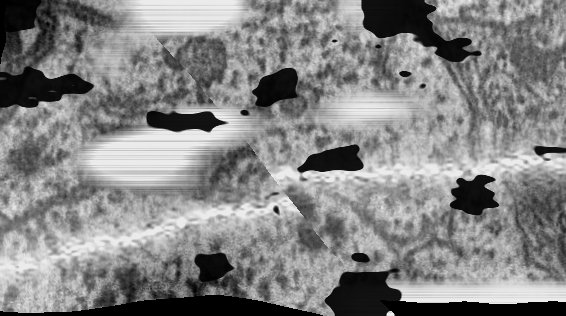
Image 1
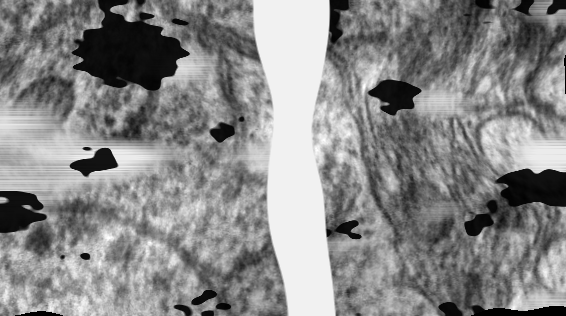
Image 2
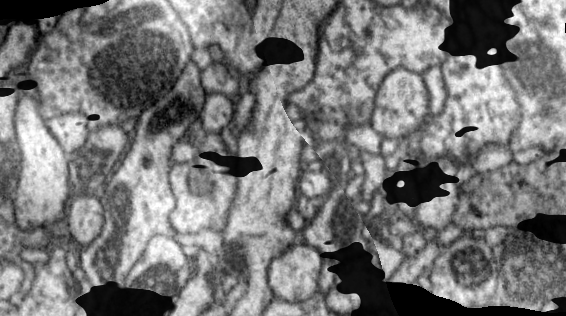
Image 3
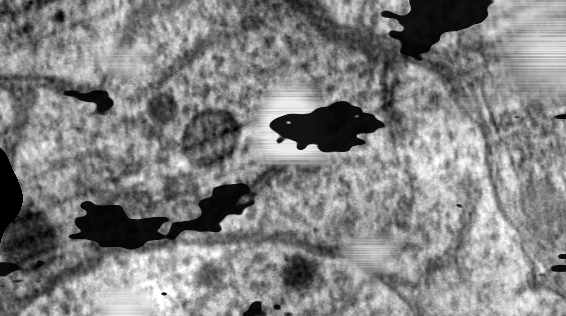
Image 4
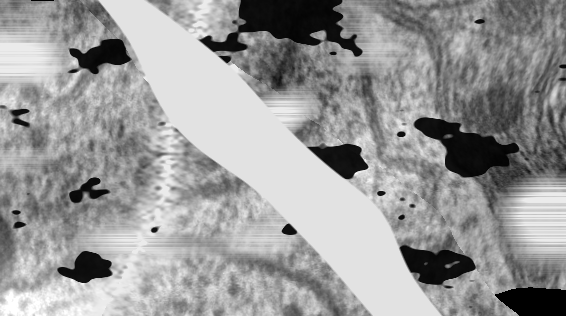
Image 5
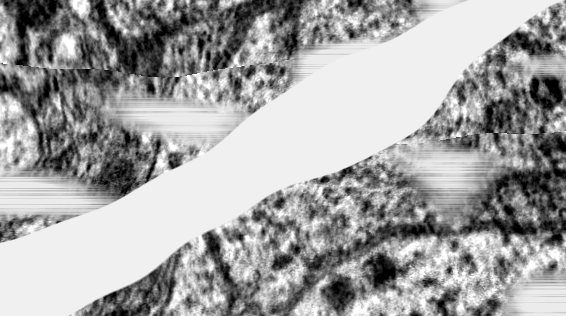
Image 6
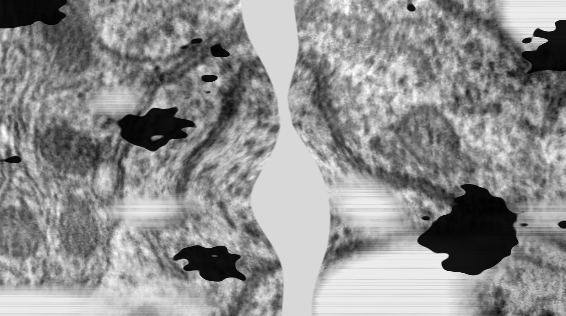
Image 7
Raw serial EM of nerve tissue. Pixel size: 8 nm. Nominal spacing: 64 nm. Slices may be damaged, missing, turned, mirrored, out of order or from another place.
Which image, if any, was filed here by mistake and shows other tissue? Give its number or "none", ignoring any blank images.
3

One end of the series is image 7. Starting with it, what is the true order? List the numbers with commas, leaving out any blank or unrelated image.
7, 5, 2, 4, 1, 6

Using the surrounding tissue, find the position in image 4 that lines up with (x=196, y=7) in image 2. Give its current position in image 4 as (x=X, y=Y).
(x=360, y=19)

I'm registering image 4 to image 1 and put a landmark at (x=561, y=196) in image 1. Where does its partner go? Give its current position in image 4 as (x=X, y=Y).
(x=562, y=221)

